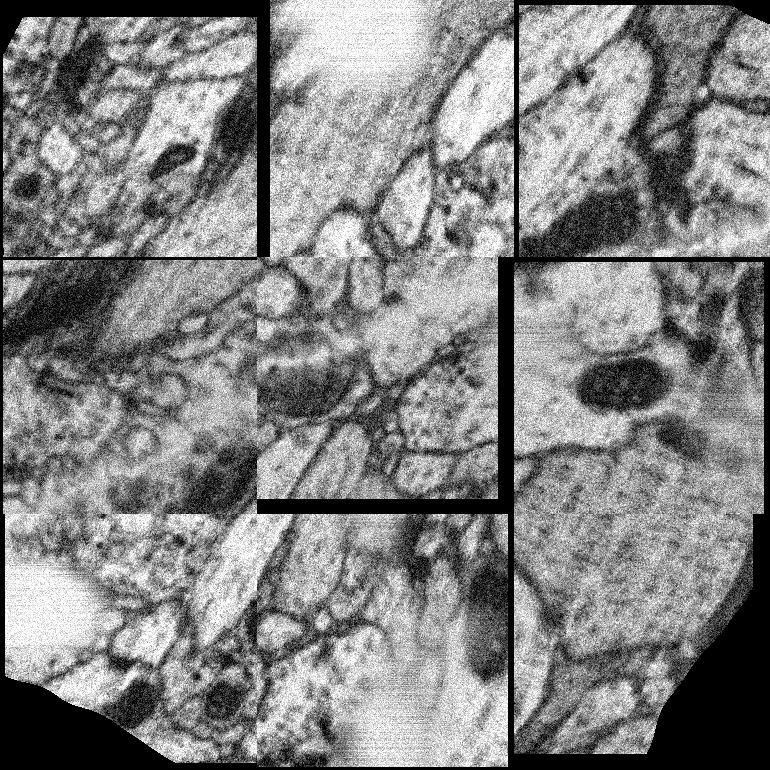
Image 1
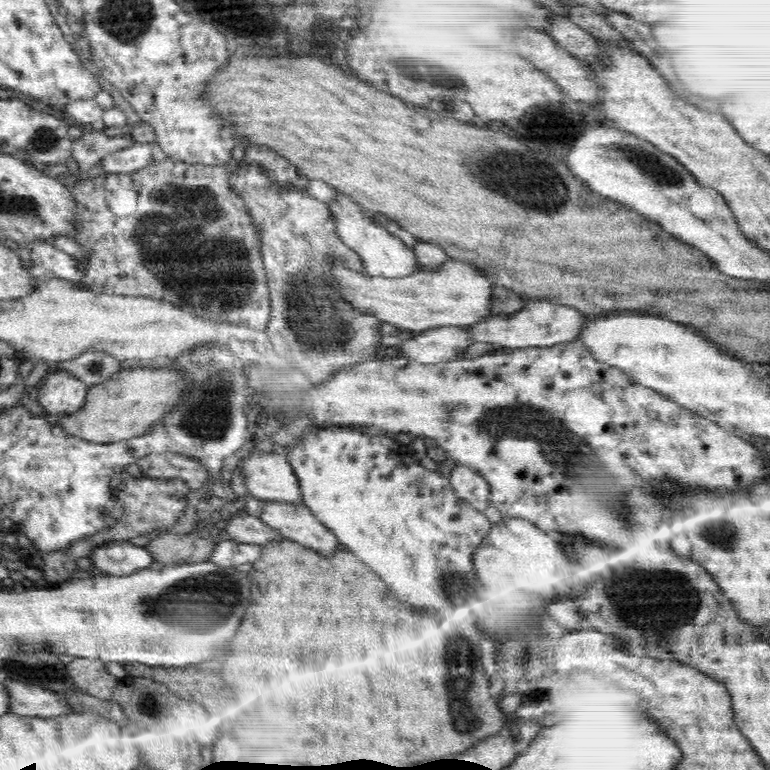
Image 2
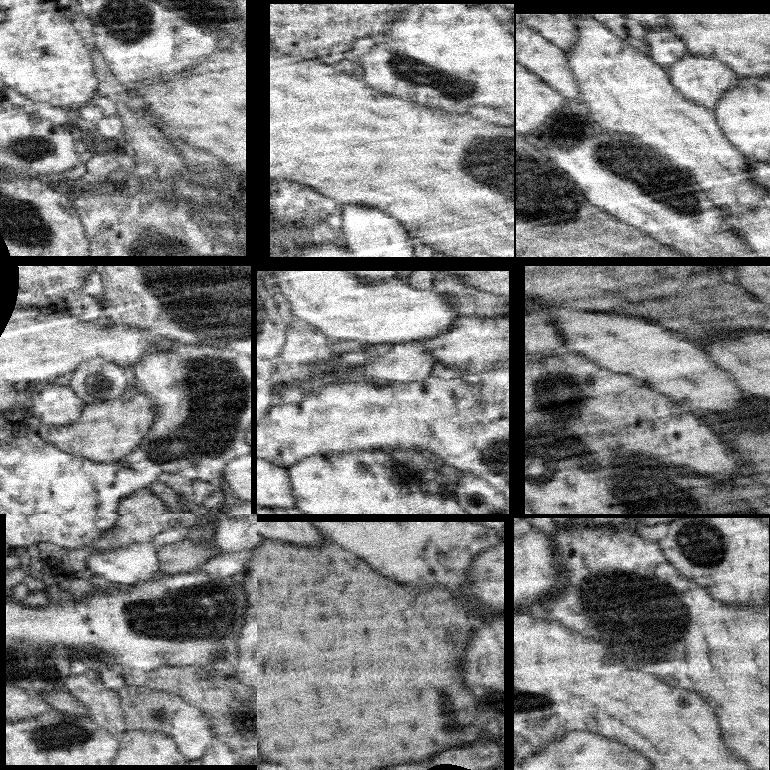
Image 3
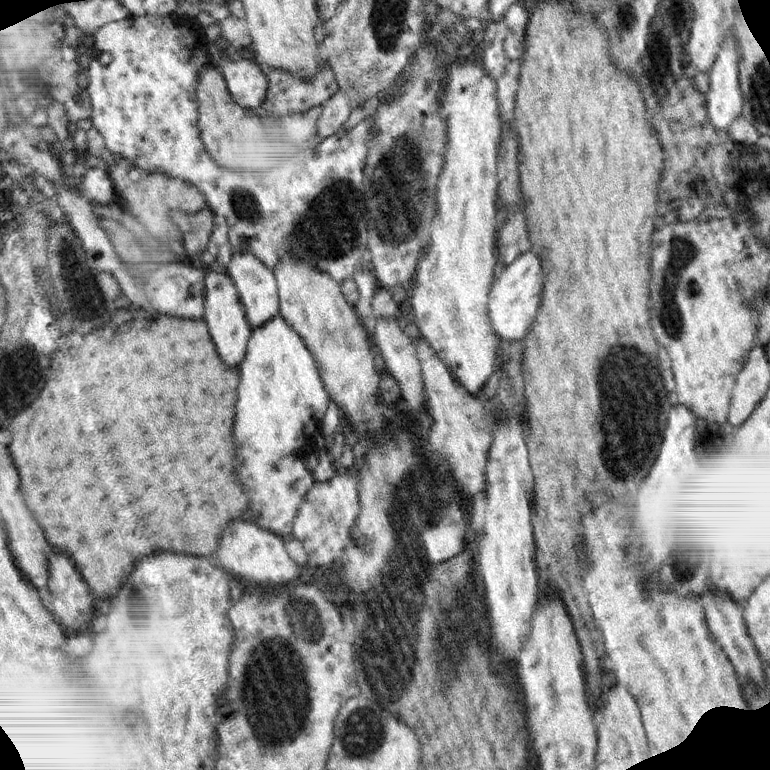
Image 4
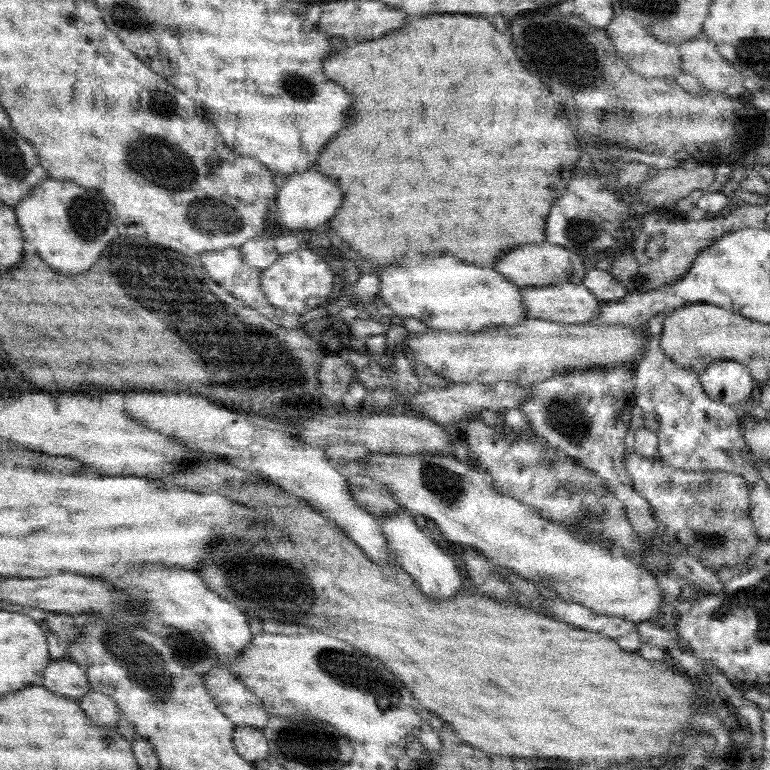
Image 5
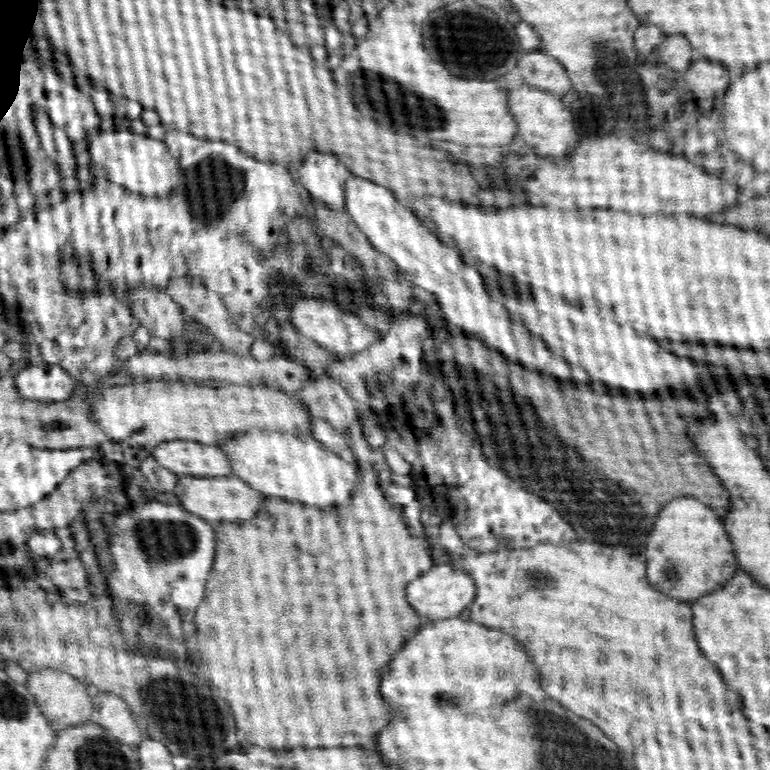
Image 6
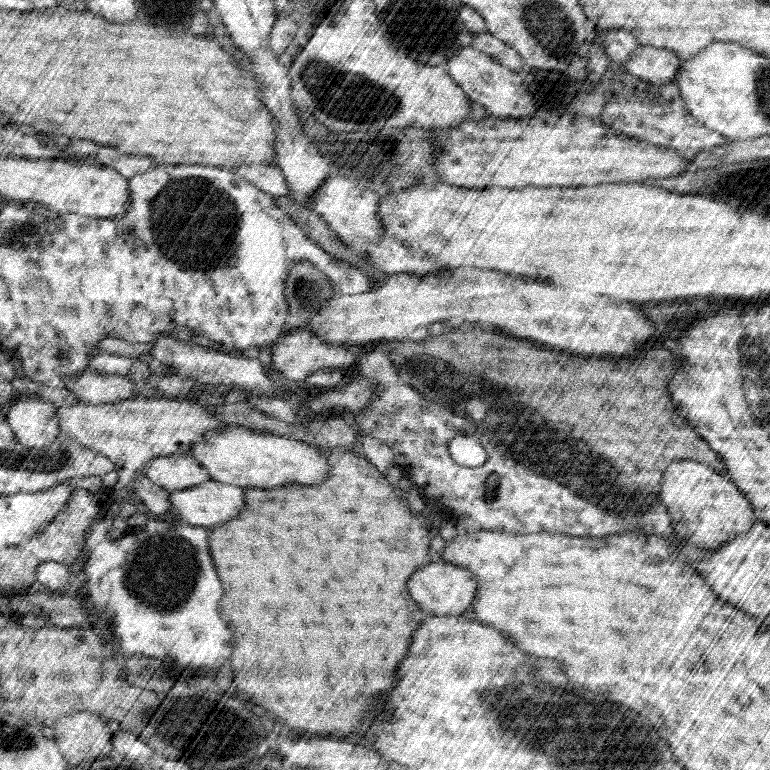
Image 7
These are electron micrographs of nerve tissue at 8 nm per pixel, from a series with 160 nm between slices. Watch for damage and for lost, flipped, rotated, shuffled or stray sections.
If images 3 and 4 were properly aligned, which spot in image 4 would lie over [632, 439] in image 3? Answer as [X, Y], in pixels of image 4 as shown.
[434, 620]

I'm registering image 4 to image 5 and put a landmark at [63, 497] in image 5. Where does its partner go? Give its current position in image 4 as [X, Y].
[614, 626]

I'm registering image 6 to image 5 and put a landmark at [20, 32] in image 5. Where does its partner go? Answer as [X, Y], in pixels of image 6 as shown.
[721, 762]

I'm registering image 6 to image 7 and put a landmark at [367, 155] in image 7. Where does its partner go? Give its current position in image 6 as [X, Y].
[387, 157]

